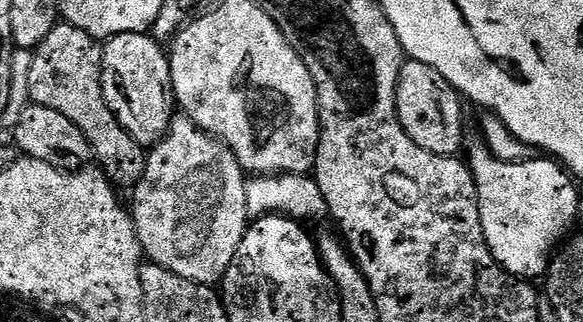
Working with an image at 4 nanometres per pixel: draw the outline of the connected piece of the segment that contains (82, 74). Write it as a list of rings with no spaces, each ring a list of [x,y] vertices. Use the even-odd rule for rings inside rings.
[[[57,24],[49,32],[47,38],[34,50],[32,72],[28,78],[30,101],[35,106],[52,108],[56,112],[60,112],[60,116],[68,116],[68,120],[72,120],[72,124],[76,124],[76,128],[86,138],[86,143],[89,144],[96,162],[98,158],[97,165],[102,173],[110,179],[115,187],[123,186],[126,192],[130,192],[140,184],[140,180],[144,176],[148,154],[144,147],[137,143],[117,122],[116,116],[105,103],[101,86],[103,61],[103,47],[92,35],[75,26]]]

